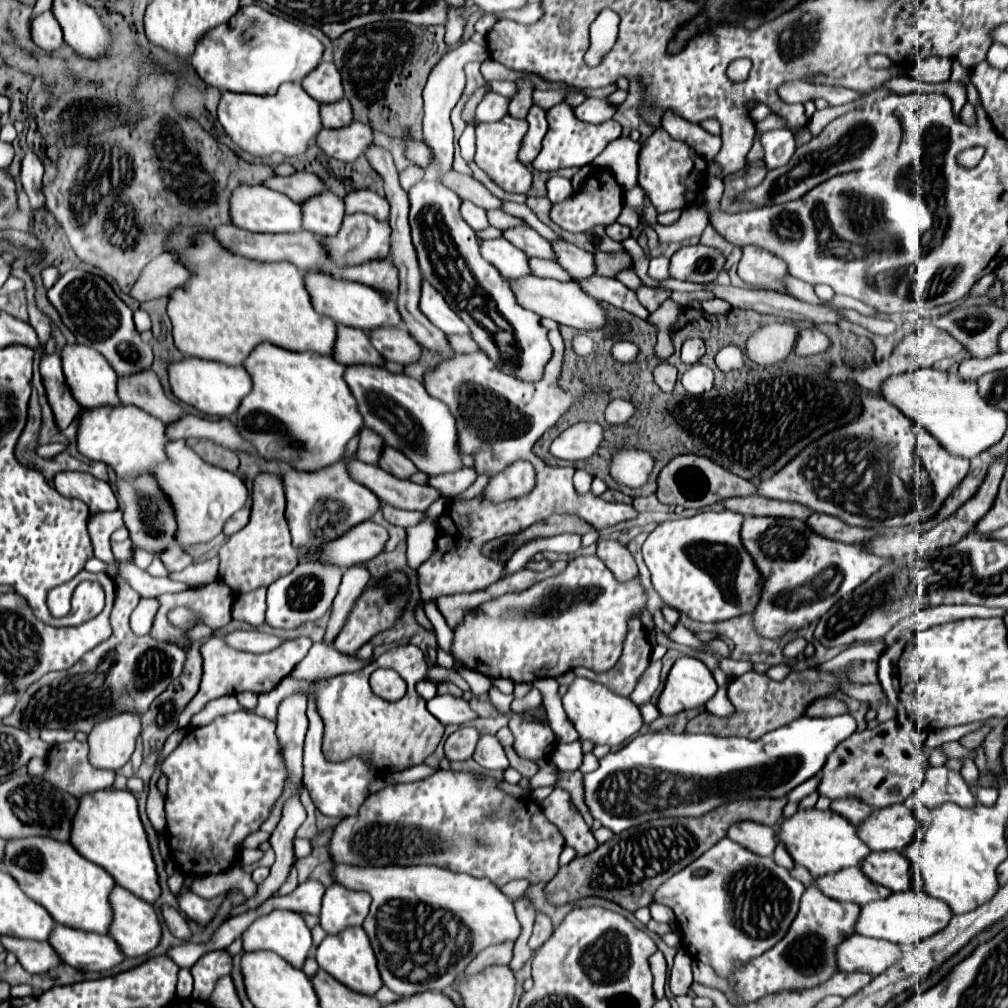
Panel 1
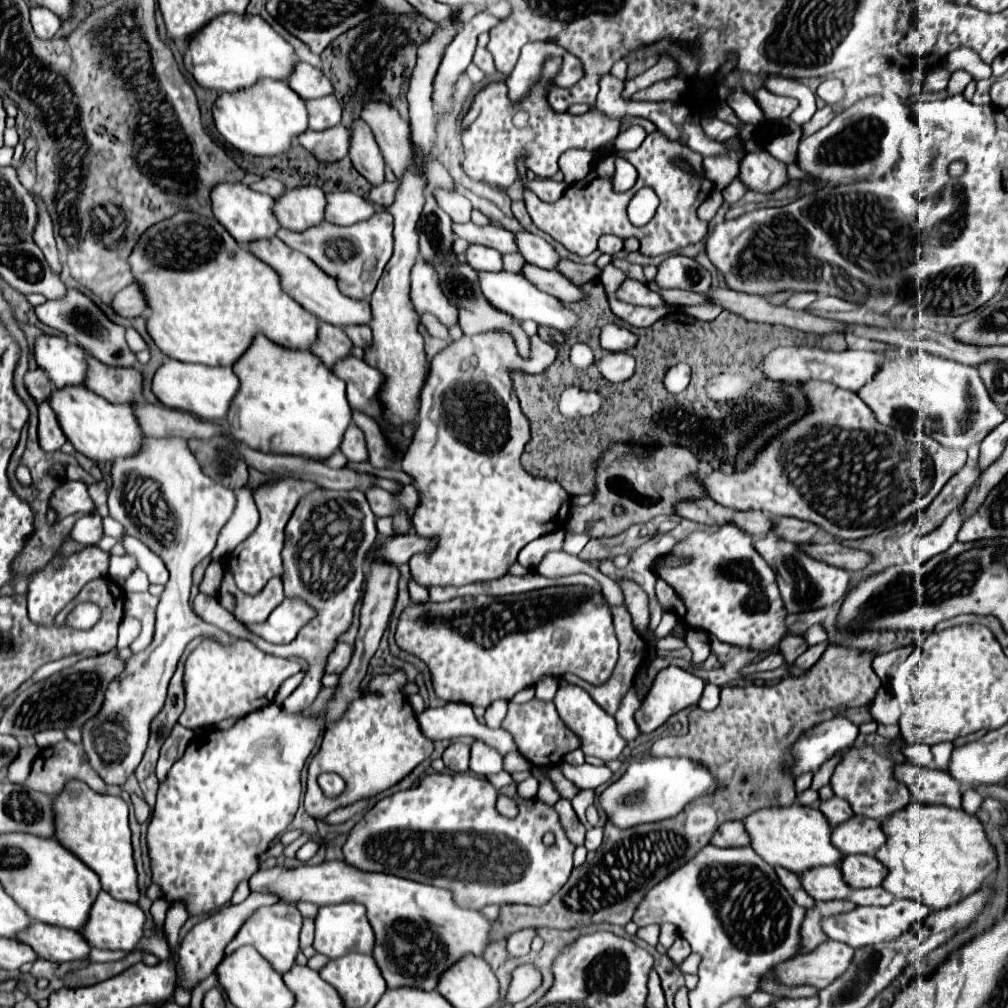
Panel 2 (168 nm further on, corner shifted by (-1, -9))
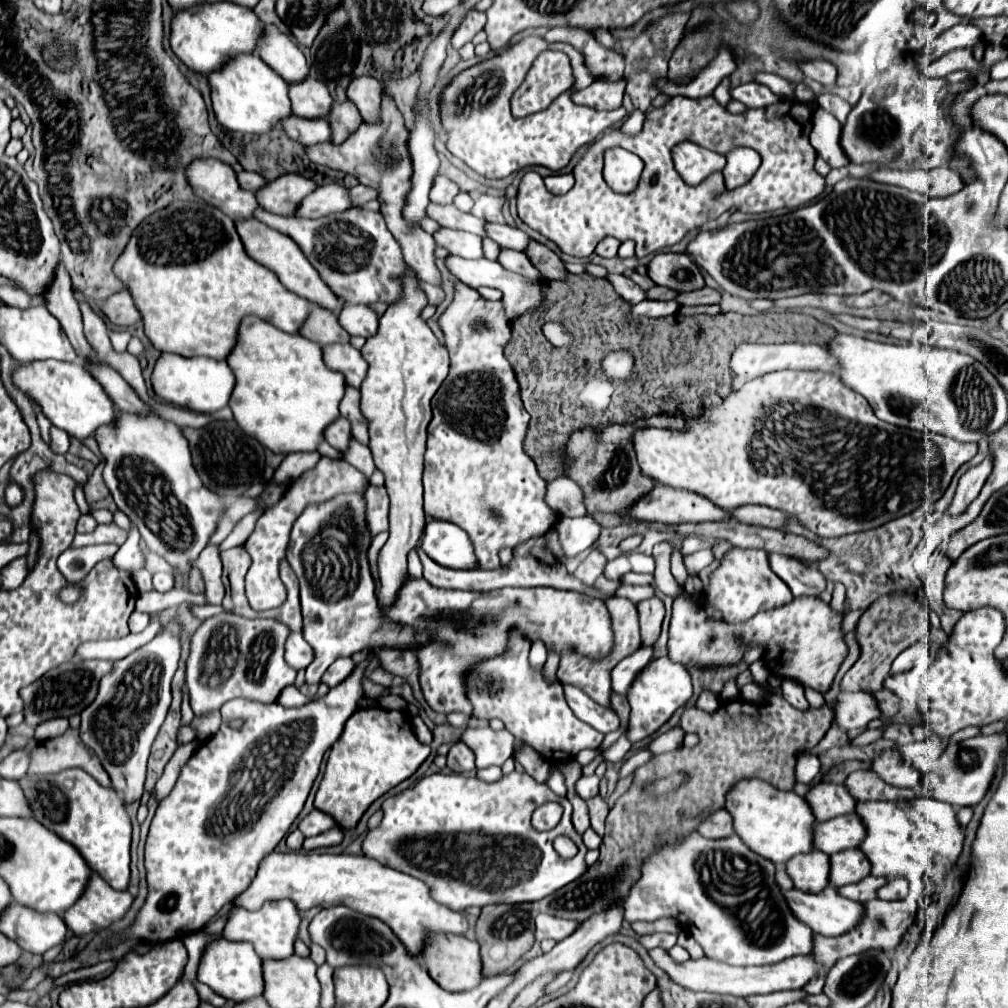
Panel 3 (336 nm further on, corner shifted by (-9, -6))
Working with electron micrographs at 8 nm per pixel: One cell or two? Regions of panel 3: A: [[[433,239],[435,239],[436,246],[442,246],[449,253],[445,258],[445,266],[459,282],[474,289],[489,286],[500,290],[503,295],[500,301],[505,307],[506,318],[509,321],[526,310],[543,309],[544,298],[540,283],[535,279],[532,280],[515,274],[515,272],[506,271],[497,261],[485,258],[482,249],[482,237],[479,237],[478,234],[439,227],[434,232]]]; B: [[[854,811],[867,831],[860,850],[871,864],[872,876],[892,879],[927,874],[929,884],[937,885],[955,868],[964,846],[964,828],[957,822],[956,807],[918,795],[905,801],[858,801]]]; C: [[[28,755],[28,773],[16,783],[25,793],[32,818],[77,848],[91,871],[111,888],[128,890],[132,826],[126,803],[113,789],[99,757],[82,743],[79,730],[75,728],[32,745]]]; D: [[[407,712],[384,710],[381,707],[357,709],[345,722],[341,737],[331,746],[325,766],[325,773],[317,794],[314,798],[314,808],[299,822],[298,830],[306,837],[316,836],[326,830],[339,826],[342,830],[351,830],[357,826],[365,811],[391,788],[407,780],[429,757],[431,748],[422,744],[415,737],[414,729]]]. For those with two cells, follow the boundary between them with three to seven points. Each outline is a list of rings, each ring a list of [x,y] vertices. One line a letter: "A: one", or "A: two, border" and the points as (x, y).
A: two, border (449, 255), (455, 254), (465, 258), (483, 257)
B: one
C: two, border (28, 773), (56, 773), (62, 769), (78, 767), (86, 771), (98, 783), (111, 787)
D: two, border (314, 808), (316, 807), (324, 811), (336, 825)

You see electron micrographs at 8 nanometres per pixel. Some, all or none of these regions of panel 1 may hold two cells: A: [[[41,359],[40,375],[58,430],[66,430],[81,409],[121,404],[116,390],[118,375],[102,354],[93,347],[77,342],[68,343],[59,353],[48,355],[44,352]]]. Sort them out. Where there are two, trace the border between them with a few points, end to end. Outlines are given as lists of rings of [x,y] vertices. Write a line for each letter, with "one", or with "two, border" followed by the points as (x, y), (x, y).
A: two, border (59, 353), (61, 369), (67, 387), (71, 396), (81, 408)

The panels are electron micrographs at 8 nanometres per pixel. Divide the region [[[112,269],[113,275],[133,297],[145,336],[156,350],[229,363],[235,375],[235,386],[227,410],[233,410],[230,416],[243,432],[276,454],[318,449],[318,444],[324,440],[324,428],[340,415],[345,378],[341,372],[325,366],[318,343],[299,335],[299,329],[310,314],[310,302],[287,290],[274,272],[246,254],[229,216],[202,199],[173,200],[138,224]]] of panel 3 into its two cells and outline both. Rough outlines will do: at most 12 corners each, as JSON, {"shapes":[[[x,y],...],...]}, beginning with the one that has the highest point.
{"shapes":[[[202,199],[114,260],[161,353],[226,360],[243,317],[297,334],[308,300]],[[248,315],[227,410],[276,454],[314,452],[346,384],[322,347]]]}

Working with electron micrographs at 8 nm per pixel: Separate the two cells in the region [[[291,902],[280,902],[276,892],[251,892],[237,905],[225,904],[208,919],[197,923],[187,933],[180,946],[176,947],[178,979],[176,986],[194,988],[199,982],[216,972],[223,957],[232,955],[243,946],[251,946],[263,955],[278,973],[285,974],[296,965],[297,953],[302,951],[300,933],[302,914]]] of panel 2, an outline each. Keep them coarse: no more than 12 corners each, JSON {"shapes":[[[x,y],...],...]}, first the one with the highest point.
{"shapes":[[[251,892],[197,923],[176,947],[176,986],[216,972],[225,948],[276,892]],[[291,902],[264,906],[225,955],[251,946],[278,973],[302,951],[302,914]]]}

